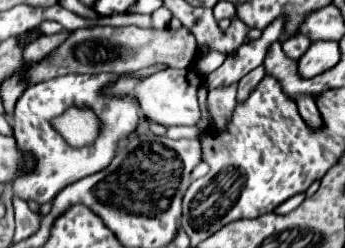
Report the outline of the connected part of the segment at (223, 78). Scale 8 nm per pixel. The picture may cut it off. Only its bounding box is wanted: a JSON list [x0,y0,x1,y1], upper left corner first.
[205,16,285,90]

